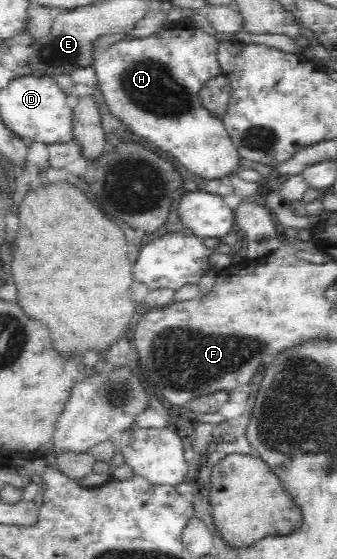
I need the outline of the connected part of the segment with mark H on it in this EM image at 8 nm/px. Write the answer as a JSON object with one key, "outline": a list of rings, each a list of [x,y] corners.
{"outline":[[[191,19],[175,24],[164,23],[160,31],[148,37],[119,40],[108,45],[106,51],[93,53],[93,63],[98,86],[108,104],[108,111],[120,118],[126,128],[136,135],[148,139],[148,143],[158,145],[180,161],[194,175],[204,175],[204,179],[223,180],[239,170],[241,157],[230,139],[222,119],[212,116],[200,102],[200,87],[210,78],[222,74],[219,65],[219,40],[195,27]]]}

